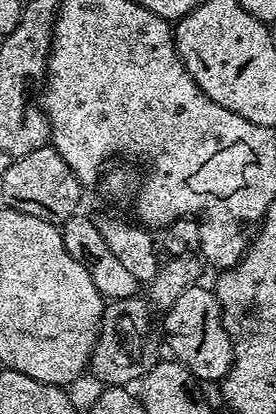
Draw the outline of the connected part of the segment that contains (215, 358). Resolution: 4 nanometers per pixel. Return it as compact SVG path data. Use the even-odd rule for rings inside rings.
M204 285L187 288L179 299L164 312L163 339L169 343L169 351L174 360L183 364L199 381L205 379L224 380L233 364L233 342L229 340L227 329L223 325L221 306L216 294Z

